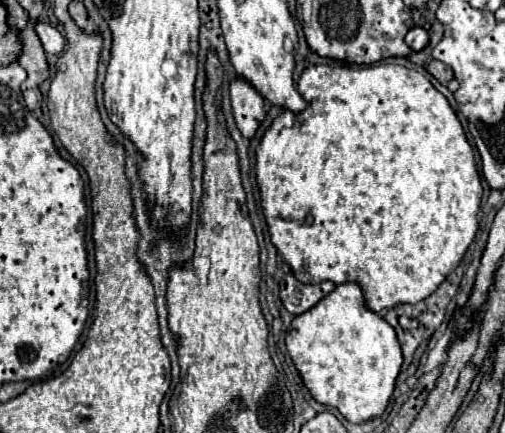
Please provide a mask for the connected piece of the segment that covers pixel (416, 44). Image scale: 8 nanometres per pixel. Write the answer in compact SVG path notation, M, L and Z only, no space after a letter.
M415 26L415 28L411 28L411 30L407 32L405 42L409 44L409 48L411 48L411 50L419 52L419 50L423 50L423 48L429 44L429 34L427 34L427 30L423 30L423 28Z

